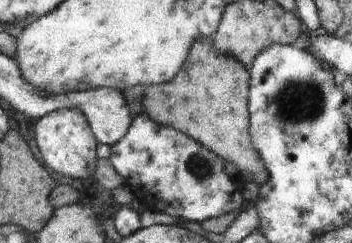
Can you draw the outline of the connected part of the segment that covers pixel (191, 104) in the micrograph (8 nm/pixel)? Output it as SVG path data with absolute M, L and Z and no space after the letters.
M198 38L190 48L190 68L182 68L178 80L144 87L144 112L162 126L176 126L176 130L194 136L198 144L230 160L240 174L250 174L259 186L269 179L269 172L249 134L248 70L228 56L218 56L212 38Z

